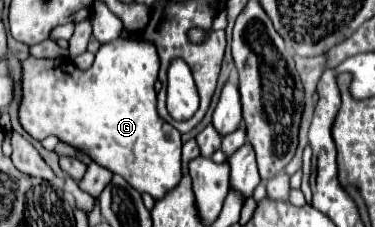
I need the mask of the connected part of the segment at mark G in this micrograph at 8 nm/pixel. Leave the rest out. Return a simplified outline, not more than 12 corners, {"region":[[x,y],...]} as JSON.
{"region":[[137,37],[23,63],[19,119],[163,199],[181,133]]}

